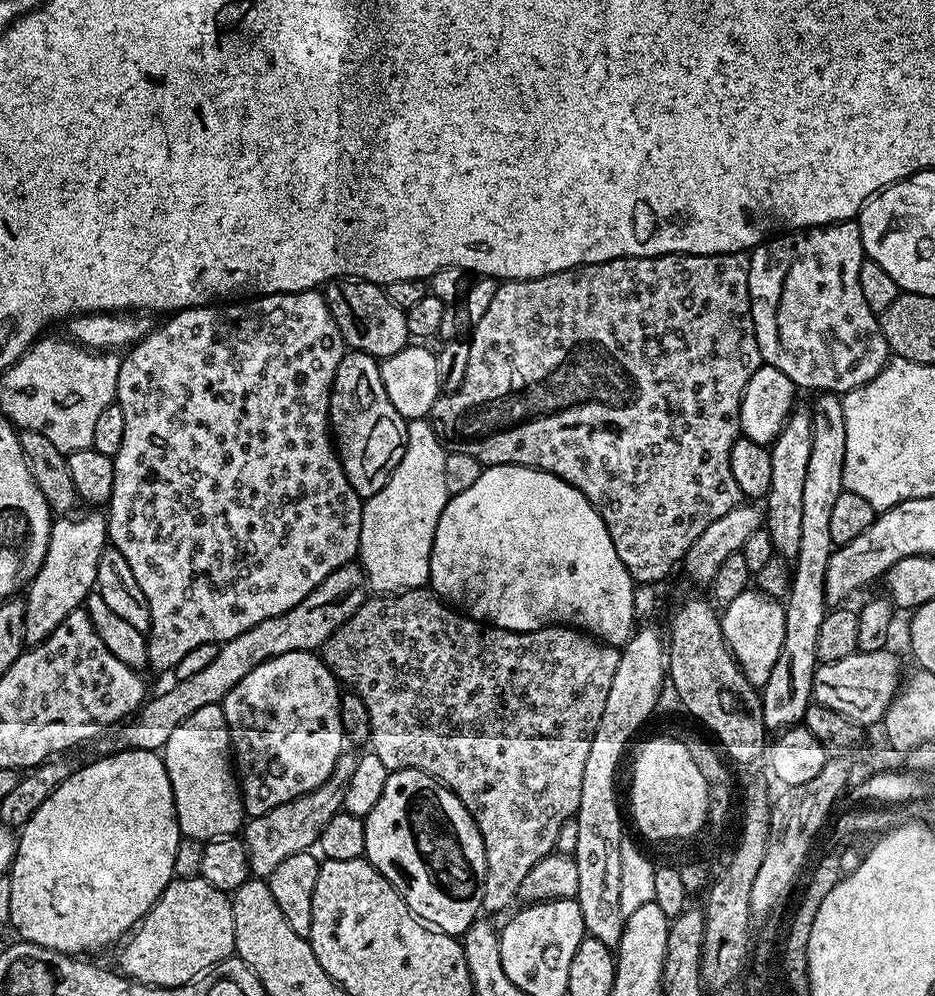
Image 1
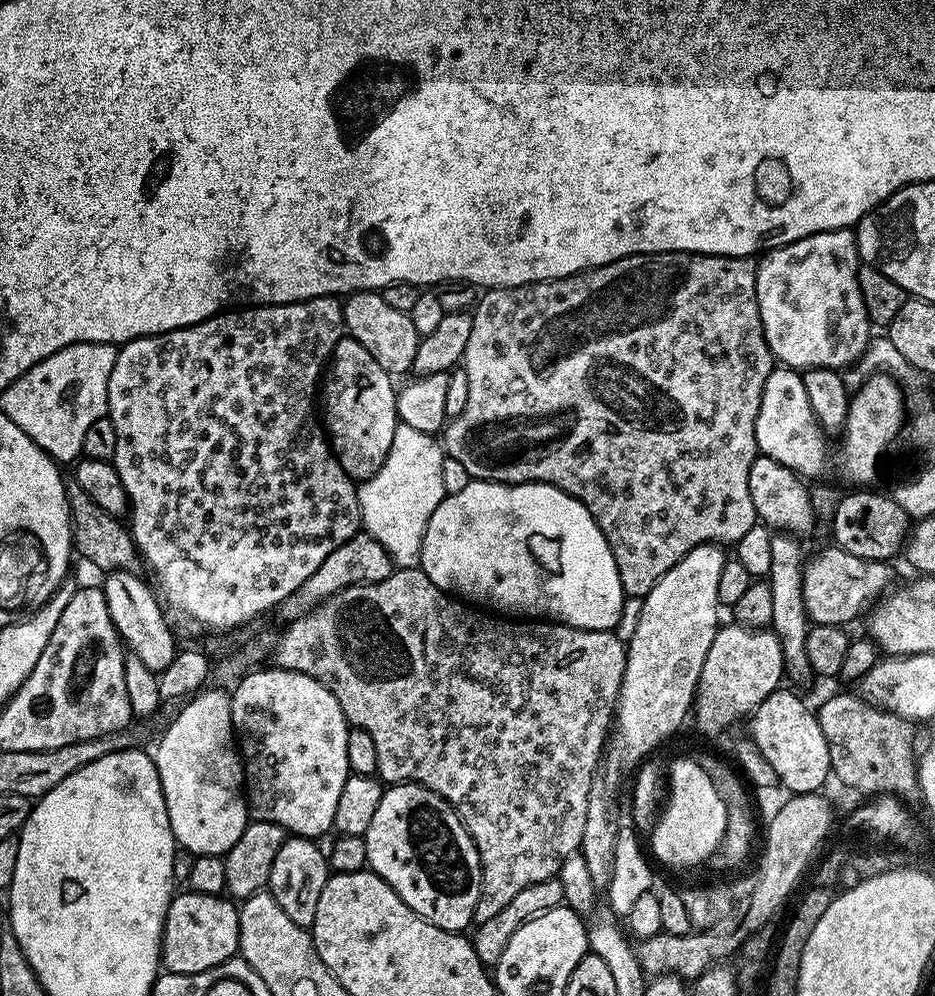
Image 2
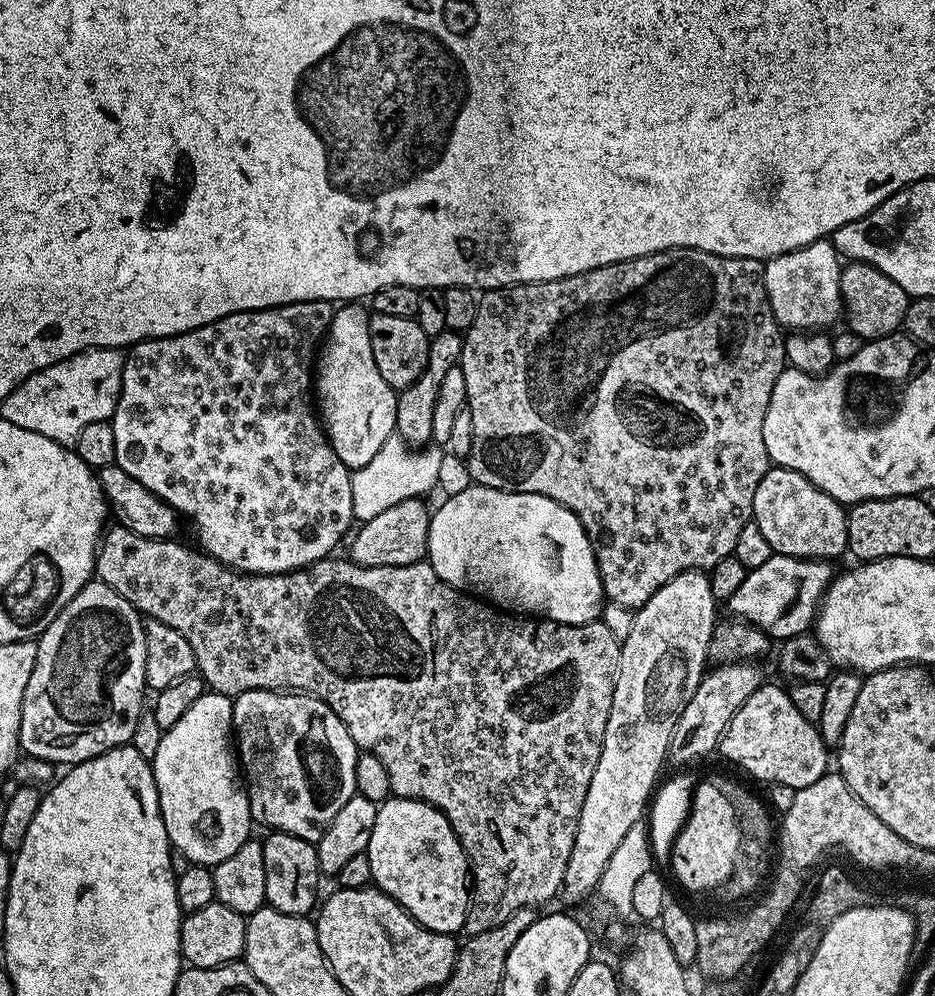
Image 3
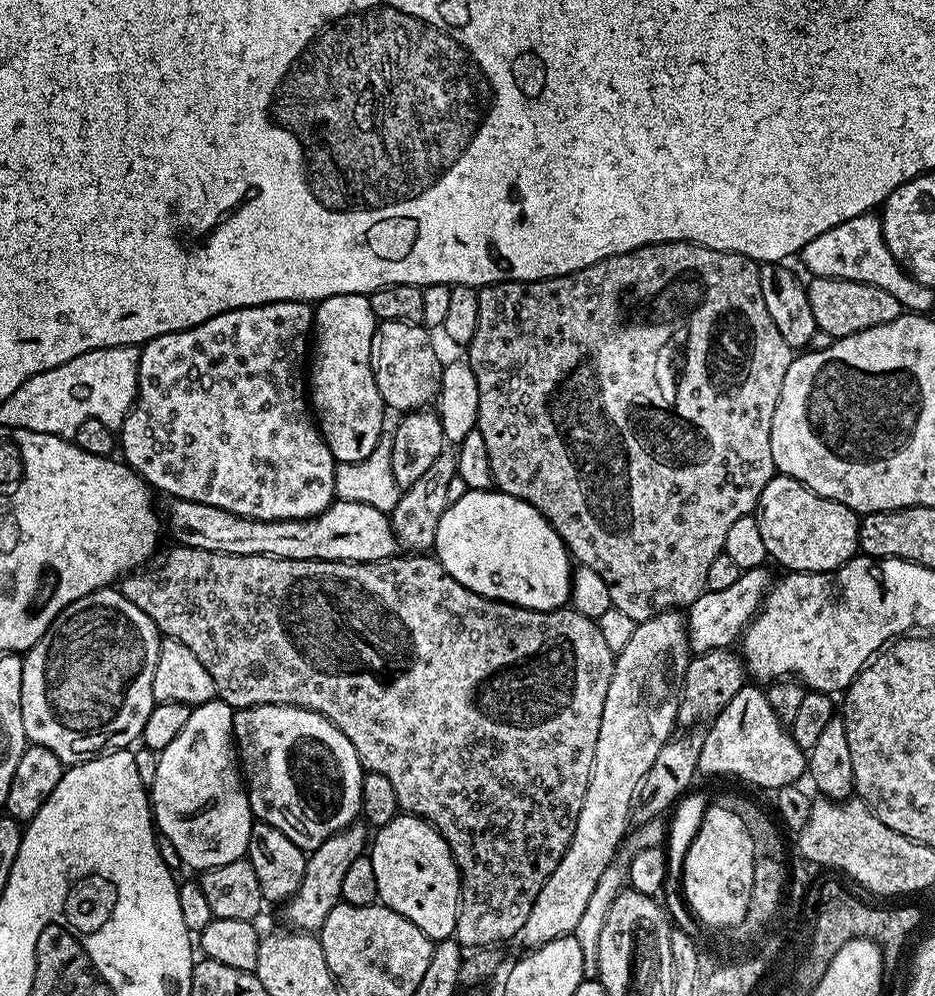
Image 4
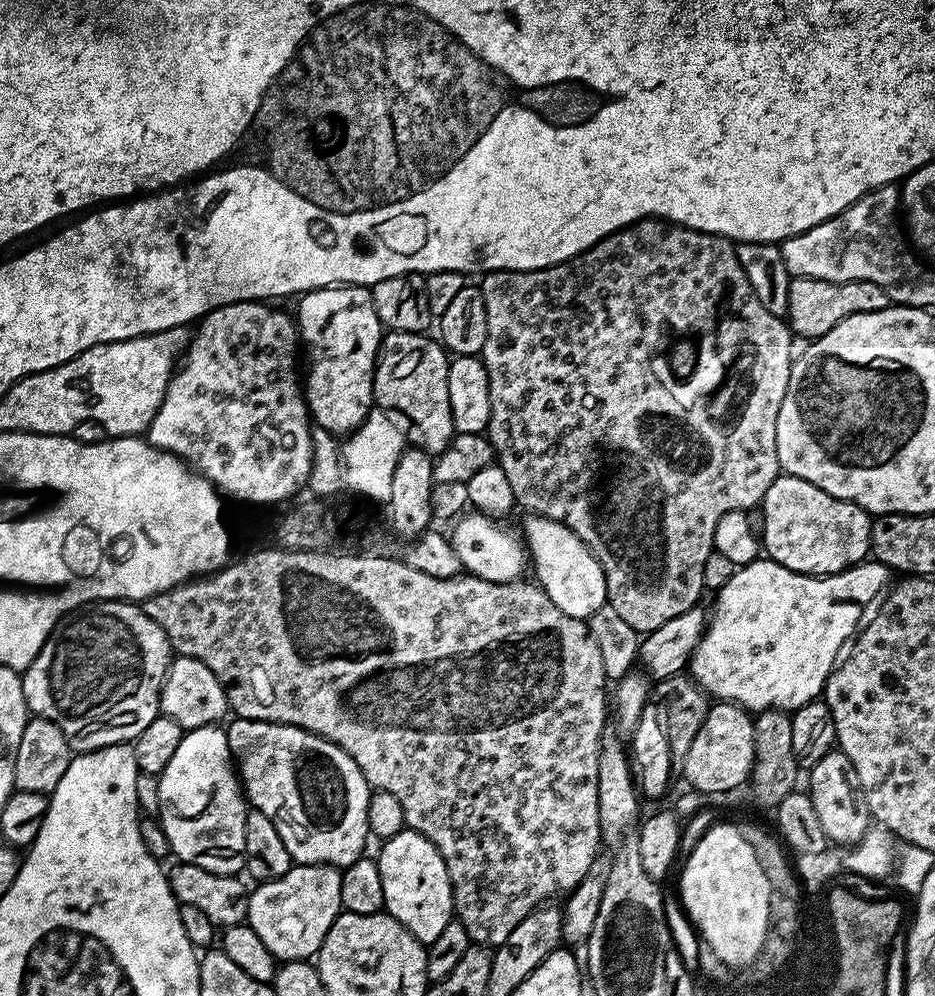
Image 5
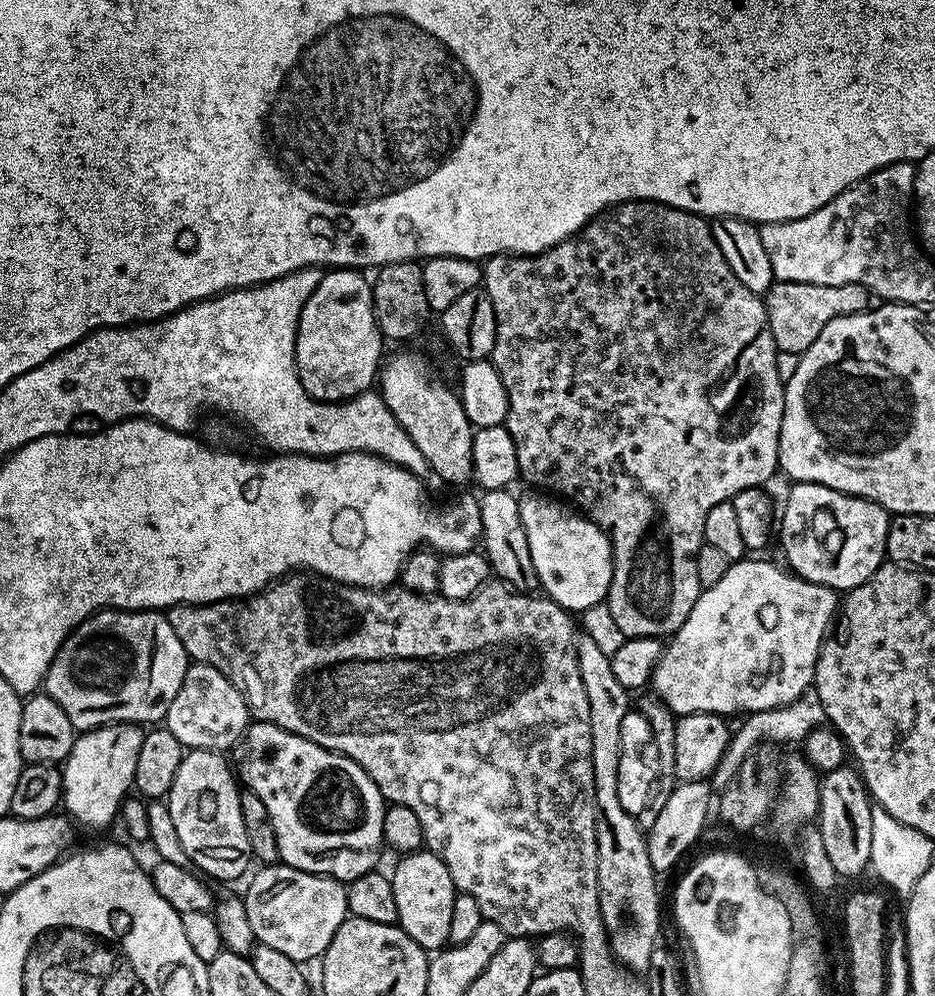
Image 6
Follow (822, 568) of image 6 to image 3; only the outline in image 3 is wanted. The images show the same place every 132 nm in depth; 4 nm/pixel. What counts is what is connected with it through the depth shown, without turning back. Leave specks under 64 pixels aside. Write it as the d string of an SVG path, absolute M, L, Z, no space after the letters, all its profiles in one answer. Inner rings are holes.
M769 467L754 490L752 520L762 530L773 553L797 556L803 560L835 561L835 556L848 552L848 514L830 494L818 490L805 476L789 468Z

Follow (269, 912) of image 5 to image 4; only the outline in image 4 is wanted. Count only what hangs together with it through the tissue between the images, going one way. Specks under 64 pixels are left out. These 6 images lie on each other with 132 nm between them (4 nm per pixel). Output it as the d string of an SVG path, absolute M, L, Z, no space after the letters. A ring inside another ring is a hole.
M353 822L348 827L336 832L322 846L311 849L307 853L306 874L302 874L302 886L298 886L296 893L283 905L284 916L288 919L287 927L302 932L319 933L326 922L326 914L334 910L336 904L341 903L342 881L346 869L354 858L365 855L370 844L370 832L363 823Z

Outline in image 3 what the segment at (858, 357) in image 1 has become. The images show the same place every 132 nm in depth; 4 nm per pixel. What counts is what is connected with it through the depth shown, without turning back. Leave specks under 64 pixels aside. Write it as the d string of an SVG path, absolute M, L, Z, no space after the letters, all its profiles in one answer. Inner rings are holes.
M831 239L815 240L801 248L790 250L781 256L773 256L764 264L764 285L774 318L784 330L828 330L836 319L841 319L844 299L840 289L842 257L832 245Z

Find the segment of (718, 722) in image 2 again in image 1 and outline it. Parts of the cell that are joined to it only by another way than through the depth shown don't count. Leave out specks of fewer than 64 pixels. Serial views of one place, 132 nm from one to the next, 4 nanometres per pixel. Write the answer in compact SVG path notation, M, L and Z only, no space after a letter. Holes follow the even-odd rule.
M749 590L738 594L738 598L734 598L734 602L730 602L720 612L724 641L742 674L746 674L748 681L758 690L763 689L770 679L774 662L778 662L778 654L782 654L782 638L786 638L784 609L785 605L773 596L767 596L759 590Z

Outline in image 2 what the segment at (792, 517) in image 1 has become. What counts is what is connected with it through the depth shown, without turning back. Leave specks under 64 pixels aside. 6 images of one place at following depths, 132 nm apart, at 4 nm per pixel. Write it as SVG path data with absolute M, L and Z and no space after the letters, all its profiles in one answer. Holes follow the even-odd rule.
M780 530L773 535L770 551L774 558L770 562L770 570L766 583L770 586L770 598L774 598L774 614L770 631L780 640L782 646L782 662L787 683L808 684L814 680L814 673L810 666L810 658L806 658L806 634L810 627L808 614L804 610L802 599L802 577L804 575L804 561L806 552L800 549L795 535Z

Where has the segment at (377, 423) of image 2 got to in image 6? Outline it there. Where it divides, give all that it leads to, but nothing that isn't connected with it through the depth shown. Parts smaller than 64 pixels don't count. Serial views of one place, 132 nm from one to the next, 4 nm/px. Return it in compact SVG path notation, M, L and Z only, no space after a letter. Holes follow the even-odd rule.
M334 268L321 275L314 294L302 306L300 325L296 331L296 369L304 389L316 400L347 402L351 396L369 391L377 383L382 368L382 337L372 309L372 285L369 277L355 268Z

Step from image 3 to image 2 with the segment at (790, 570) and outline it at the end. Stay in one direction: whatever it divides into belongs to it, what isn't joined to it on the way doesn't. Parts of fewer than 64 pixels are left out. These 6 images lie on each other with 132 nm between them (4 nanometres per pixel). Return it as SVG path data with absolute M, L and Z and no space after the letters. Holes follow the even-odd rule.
M835 546L824 548L807 557L802 577L804 610L812 624L848 626L851 620L865 615L877 600L893 587L891 563L867 560Z

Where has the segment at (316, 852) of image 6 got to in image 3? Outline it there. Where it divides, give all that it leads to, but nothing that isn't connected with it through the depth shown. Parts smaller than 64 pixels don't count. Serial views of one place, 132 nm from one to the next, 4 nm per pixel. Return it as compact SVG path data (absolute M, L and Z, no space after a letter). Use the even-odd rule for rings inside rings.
M246 690L232 701L232 730L253 821L265 824L268 830L289 832L313 842L319 840L334 814L356 795L354 766L358 749L338 714L318 696L306 692Z

